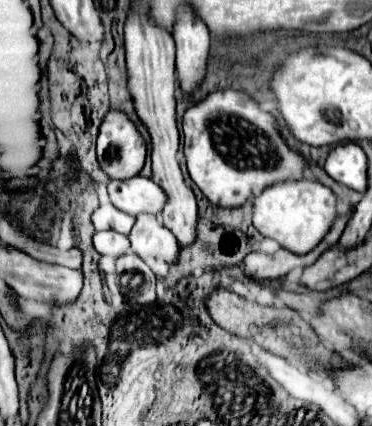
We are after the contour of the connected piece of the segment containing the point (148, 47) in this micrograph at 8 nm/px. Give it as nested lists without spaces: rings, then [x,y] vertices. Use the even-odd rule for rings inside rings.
[[[130,16],[124,28],[126,46],[126,70],[128,70],[128,92],[134,102],[134,110],[146,126],[152,140],[152,180],[164,188],[168,202],[162,210],[162,224],[176,236],[180,246],[190,246],[196,236],[198,206],[194,192],[186,186],[180,172],[178,154],[178,128],[176,128],[176,64],[174,64],[174,40],[172,36],[150,24],[148,16]]]

